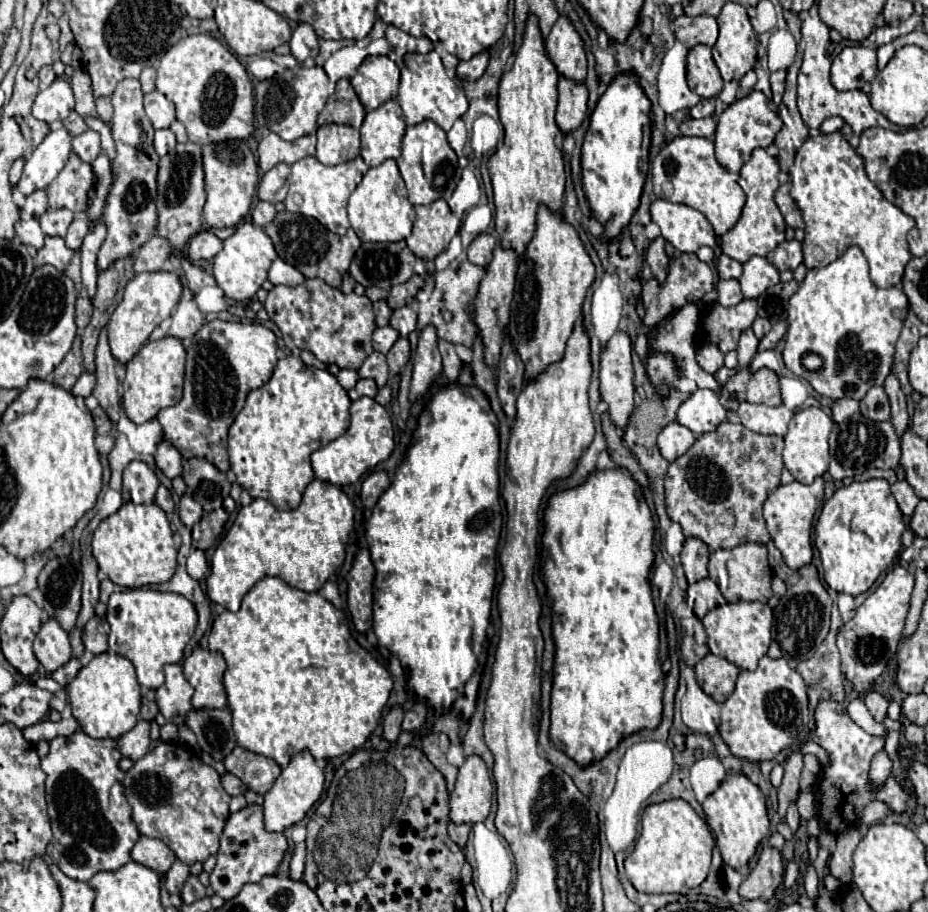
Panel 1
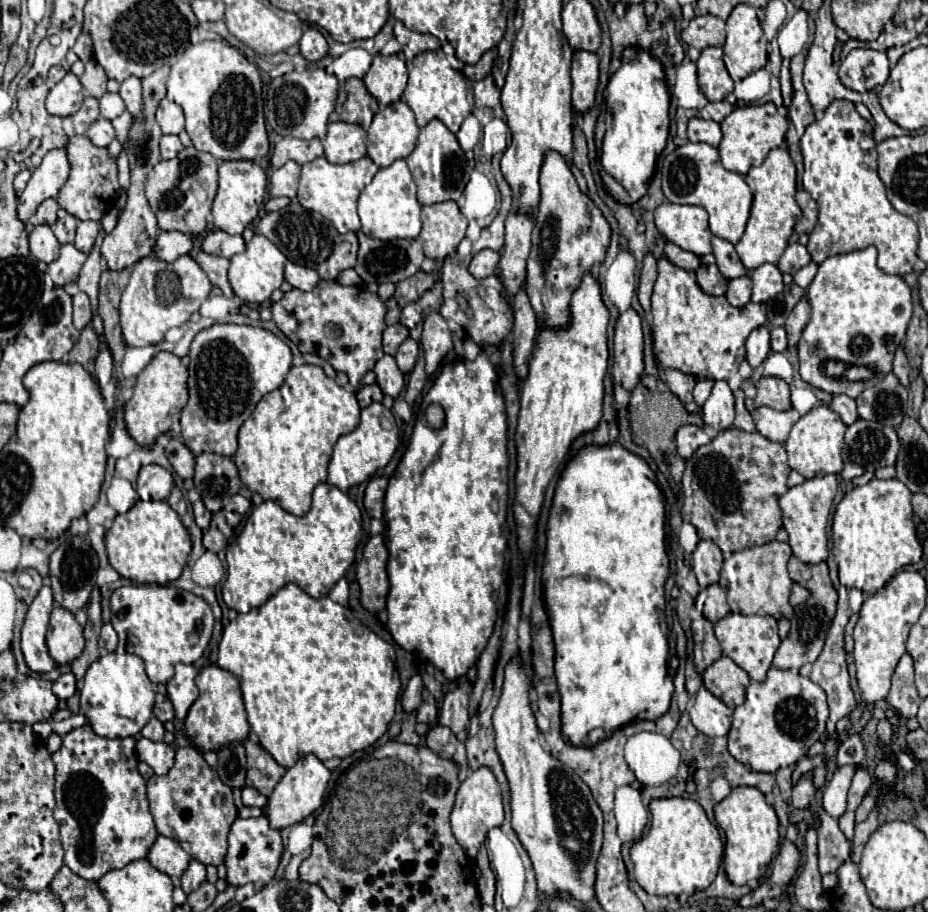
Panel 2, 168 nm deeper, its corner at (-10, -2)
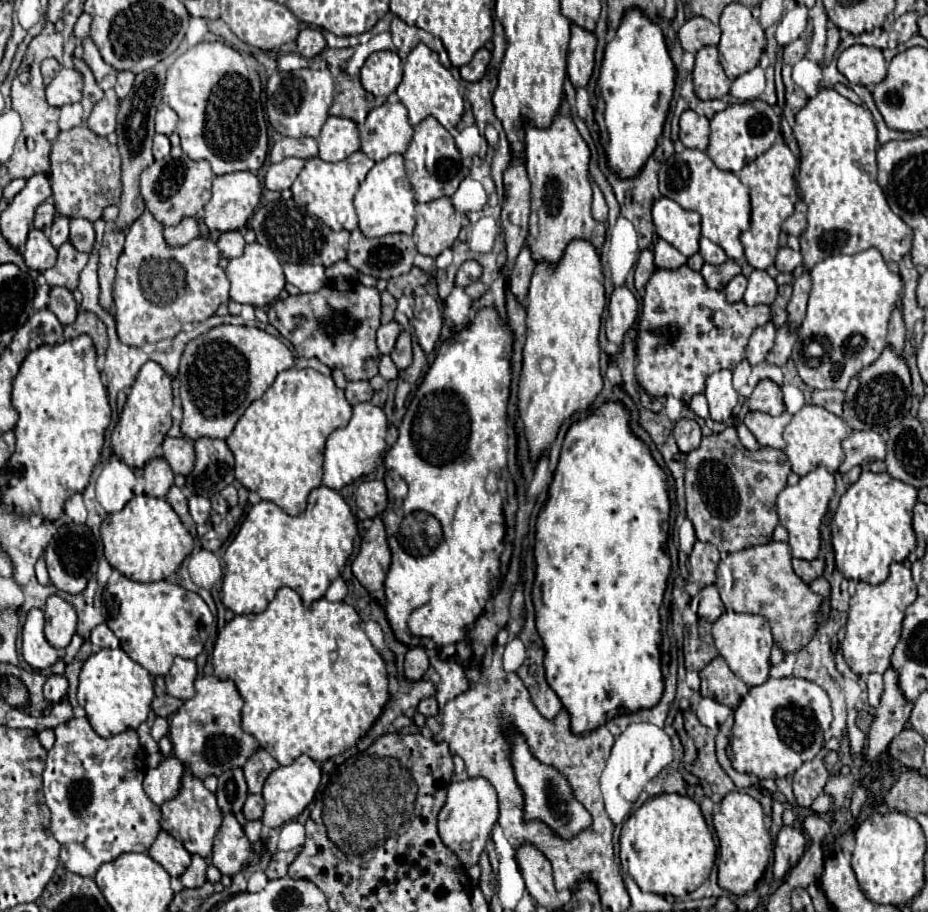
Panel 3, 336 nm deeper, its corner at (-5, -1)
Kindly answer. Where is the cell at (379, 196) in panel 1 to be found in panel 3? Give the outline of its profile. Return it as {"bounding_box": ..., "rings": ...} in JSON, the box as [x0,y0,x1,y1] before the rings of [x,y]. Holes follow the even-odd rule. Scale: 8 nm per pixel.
{"bounding_box":[354,154,416,238],"rings":[[[392,154],[386,160],[374,164],[374,168],[368,172],[366,180],[360,184],[360,190],[354,196],[354,206],[356,206],[356,214],[358,214],[358,222],[360,222],[358,228],[368,238],[386,236],[386,234],[394,234],[394,232],[412,234],[414,224],[416,224],[416,220],[414,220],[416,200],[414,200],[412,184],[404,172],[402,154]]]}

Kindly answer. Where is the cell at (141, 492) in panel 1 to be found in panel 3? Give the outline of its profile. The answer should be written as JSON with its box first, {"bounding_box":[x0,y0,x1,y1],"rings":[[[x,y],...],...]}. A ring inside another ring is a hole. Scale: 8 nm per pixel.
{"bounding_box":[134,458,174,498],"rings":[[[152,458],[144,468],[141,476],[138,476],[134,494],[148,494],[162,498],[168,494],[170,486],[174,484],[174,472],[168,466],[164,458]]]}

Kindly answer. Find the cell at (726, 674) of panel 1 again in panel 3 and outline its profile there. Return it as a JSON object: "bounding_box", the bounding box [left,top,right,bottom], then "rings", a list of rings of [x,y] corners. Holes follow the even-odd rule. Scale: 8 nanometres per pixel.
{"bounding_box":[700,656,748,708],"rings":[[[722,656],[714,658],[700,672],[700,680],[702,680],[702,694],[704,696],[710,696],[730,708],[736,708],[748,692],[748,686],[728,668],[728,664]]]}

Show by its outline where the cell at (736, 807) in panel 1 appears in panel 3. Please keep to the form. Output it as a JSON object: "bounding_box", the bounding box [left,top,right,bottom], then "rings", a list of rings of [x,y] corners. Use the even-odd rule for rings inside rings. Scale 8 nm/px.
{"bounding_box":[714,792,772,896],"rings":[[[730,792],[714,814],[714,830],[720,840],[718,884],[736,896],[742,896],[756,888],[756,882],[762,878],[772,854],[772,838],[764,824],[762,804],[746,792]]]}

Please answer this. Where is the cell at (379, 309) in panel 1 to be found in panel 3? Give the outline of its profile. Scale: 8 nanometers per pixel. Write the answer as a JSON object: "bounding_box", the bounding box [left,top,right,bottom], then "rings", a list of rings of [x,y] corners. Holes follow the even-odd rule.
{"bounding_box":[382,292,396,324],"rings":[[[382,292],[382,324],[390,322],[394,318],[394,310],[396,310],[396,300],[390,292]]]}

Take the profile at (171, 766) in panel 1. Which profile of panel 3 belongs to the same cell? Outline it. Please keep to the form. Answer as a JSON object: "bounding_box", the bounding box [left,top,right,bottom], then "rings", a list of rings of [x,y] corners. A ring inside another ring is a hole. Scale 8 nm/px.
{"bounding_box":[160,770,222,858],"rings":[[[184,770],[178,794],[172,800],[164,802],[160,806],[160,812],[162,812],[162,816],[160,816],[162,830],[166,830],[168,834],[172,832],[172,836],[178,842],[182,842],[190,854],[210,858],[214,838],[222,826],[222,812],[220,812],[220,806],[216,802],[216,796],[204,786],[204,782],[200,778],[194,778],[194,774]]]}

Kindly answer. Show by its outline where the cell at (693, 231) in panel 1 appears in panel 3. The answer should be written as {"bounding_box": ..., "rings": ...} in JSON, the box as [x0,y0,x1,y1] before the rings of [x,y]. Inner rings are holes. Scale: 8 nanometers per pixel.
{"bounding_box":[652,198,700,256],"rings":[[[660,198],[654,202],[652,218],[656,234],[672,244],[684,256],[692,256],[700,250],[700,214],[694,210],[684,210],[670,198]]]}

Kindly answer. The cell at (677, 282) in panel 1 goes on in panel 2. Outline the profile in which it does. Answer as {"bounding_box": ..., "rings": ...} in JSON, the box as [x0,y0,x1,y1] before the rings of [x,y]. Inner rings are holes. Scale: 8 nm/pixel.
{"bounding_box":[697,265,729,295],"rings":[[[701,265],[697,271],[697,283],[709,295],[725,295],[729,281],[719,273],[717,265]]]}

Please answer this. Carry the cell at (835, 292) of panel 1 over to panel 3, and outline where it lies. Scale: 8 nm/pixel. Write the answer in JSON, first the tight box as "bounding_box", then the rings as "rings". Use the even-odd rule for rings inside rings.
{"bounding_box":[792,248,902,390],"rings":[[[868,248],[852,256],[826,258],[824,262],[816,264],[810,270],[810,276],[812,276],[812,290],[808,300],[808,314],[804,324],[798,328],[798,340],[794,344],[792,358],[796,362],[798,376],[810,388],[846,390],[848,382],[856,374],[860,374],[862,368],[874,364],[882,354],[882,350],[886,348],[888,320],[902,298],[902,278],[900,274],[888,268],[888,264],[884,262],[882,254],[876,248]]]}

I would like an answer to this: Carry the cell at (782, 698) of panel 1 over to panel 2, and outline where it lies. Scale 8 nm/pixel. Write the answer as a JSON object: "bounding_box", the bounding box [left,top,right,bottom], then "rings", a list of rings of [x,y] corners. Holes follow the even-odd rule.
{"bounding_box":[727,667,827,773],"rings":[[[771,667],[763,683],[751,681],[745,703],[735,707],[727,749],[743,765],[761,773],[775,773],[781,767],[795,765],[807,755],[809,747],[825,733],[827,719],[827,699],[819,685],[797,671],[779,671]]]}

